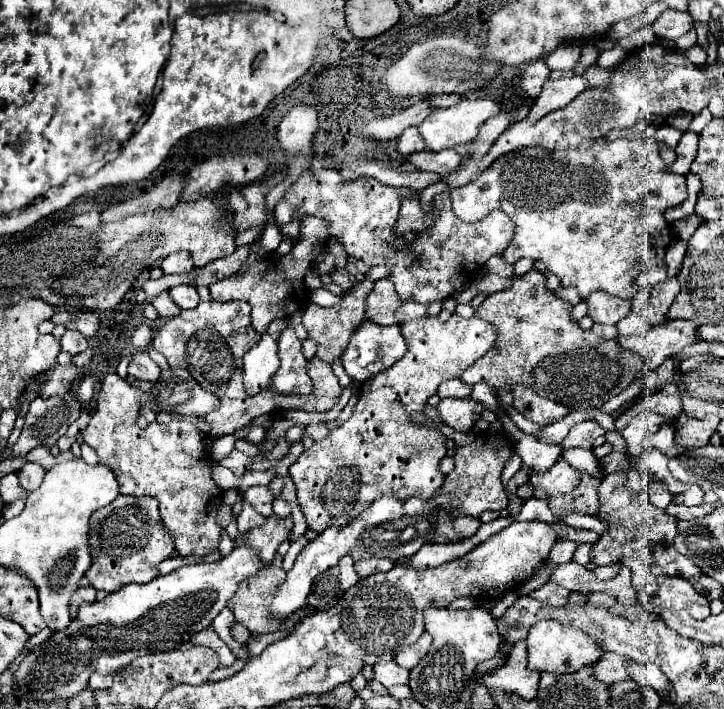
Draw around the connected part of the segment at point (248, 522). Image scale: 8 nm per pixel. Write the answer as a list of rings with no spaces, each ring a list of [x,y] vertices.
[[[246,500],[242,504],[242,512],[236,516],[236,524],[238,524],[238,532],[242,530],[250,530],[252,526],[262,526],[266,522],[266,518],[262,514],[258,514]]]

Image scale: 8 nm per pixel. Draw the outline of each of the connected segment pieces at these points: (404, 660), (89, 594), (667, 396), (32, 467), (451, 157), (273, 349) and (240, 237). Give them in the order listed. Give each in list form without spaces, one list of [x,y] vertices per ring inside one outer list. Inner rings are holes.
[[[424,632],[412,646],[408,646],[408,648],[404,648],[404,650],[400,650],[398,654],[396,654],[396,662],[402,666],[402,668],[406,668],[406,670],[412,670],[416,664],[418,664],[418,660],[428,652],[428,648],[430,648],[430,644],[432,644],[432,636],[428,634],[428,632]]]
[[[92,586],[80,588],[80,590],[72,596],[72,602],[70,602],[70,614],[72,614],[72,618],[76,618],[80,604],[84,604],[84,602],[94,602],[94,600],[96,600],[96,590],[94,590]]]
[[[666,384],[660,392],[642,398],[638,404],[634,404],[632,408],[628,408],[620,418],[616,418],[616,422],[614,422],[616,428],[624,430],[630,424],[630,420],[636,418],[644,410],[660,414],[660,416],[664,416],[668,420],[678,418],[680,412],[682,412],[682,398],[680,398],[678,386],[676,384]]]
[[[26,462],[26,464],[18,470],[20,486],[30,492],[30,490],[34,490],[34,488],[40,486],[44,474],[46,474],[46,470],[44,470],[40,464],[36,464],[36,462]]]
[[[446,148],[440,152],[420,152],[420,154],[412,154],[412,158],[408,158],[408,162],[412,162],[418,170],[424,172],[436,172],[436,174],[450,174],[452,170],[456,170],[462,162],[460,154],[454,148]]]
[[[268,332],[262,334],[260,342],[244,354],[244,388],[248,394],[266,390],[276,374],[278,362],[278,340]]]
[[[250,228],[250,230],[244,230],[244,232],[238,232],[236,234],[236,244],[242,246],[242,244],[252,244],[260,238],[260,234],[264,232],[264,228]]]

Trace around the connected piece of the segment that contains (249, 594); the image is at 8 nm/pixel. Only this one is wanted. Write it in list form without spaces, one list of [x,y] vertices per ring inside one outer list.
[[[280,562],[264,566],[256,576],[242,580],[230,598],[228,608],[234,612],[236,622],[244,624],[252,634],[274,632],[268,630],[268,626],[272,626],[272,622],[268,622],[268,598],[278,590],[280,582],[284,582],[284,574]]]

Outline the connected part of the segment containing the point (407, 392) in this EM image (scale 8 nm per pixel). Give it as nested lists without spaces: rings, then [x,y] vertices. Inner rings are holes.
[[[452,314],[452,318],[446,322],[438,320],[438,316],[426,316],[420,320],[404,322],[402,336],[408,344],[408,352],[404,354],[404,358],[400,358],[388,370],[364,380],[360,400],[350,420],[330,430],[326,438],[314,442],[308,450],[304,450],[288,470],[290,478],[294,480],[298,504],[306,516],[306,524],[318,534],[330,528],[334,524],[332,520],[340,520],[340,526],[346,526],[382,494],[390,494],[396,498],[430,498],[436,490],[442,488],[444,474],[440,472],[440,460],[446,456],[444,436],[434,428],[412,424],[412,416],[422,414],[426,400],[436,394],[442,382],[460,378],[466,368],[470,368],[478,358],[482,358],[496,342],[498,332],[494,324],[482,320],[480,316],[462,318],[458,314]]]

